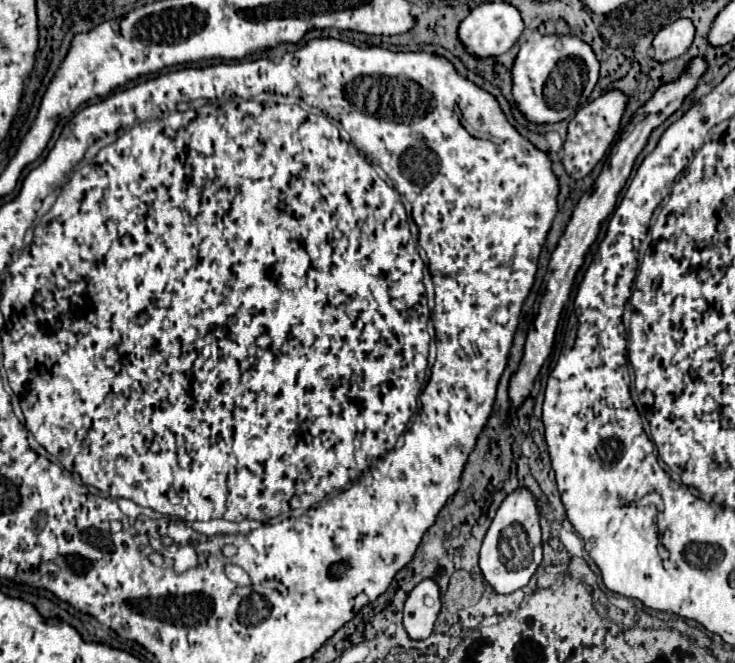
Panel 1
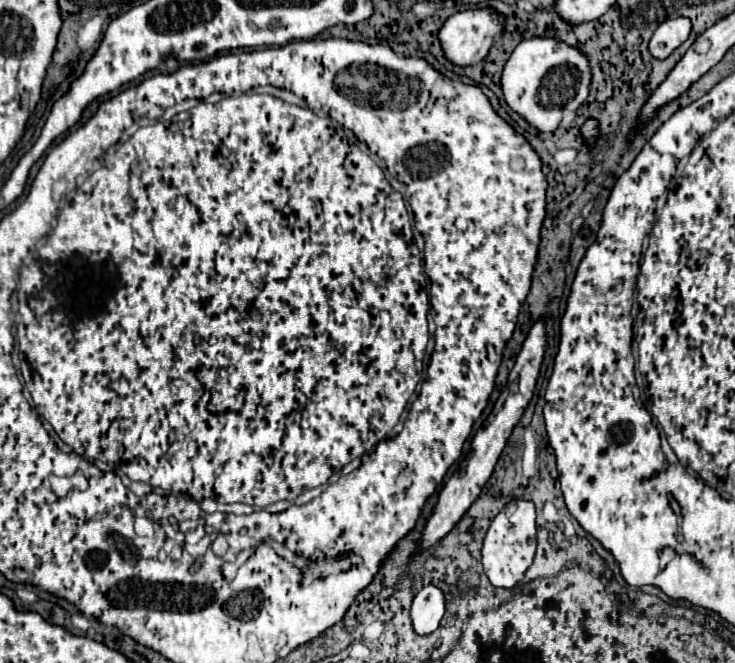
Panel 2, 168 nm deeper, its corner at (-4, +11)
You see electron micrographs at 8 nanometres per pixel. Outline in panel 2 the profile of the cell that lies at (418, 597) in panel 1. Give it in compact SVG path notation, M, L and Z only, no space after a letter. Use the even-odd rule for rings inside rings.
M426 584L412 600L410 618L418 634L430 634L440 626L444 616L444 594L438 586Z

